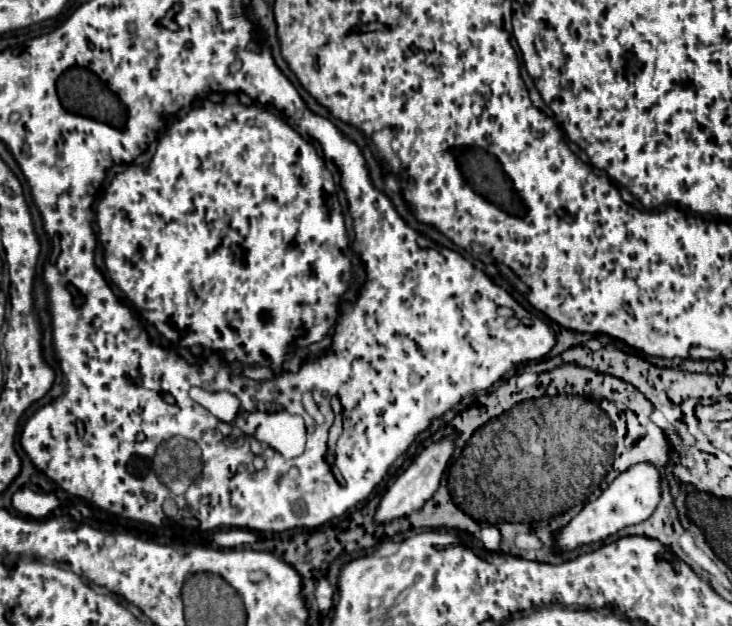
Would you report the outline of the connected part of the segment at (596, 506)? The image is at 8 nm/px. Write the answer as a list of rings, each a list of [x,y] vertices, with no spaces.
[[[638,462],[624,470],[618,478],[614,478],[608,488],[590,504],[584,506],[584,510],[556,534],[556,548],[558,550],[574,550],[576,546],[598,542],[626,526],[634,526],[644,522],[648,518],[662,496],[660,486],[660,470],[652,462]]]

